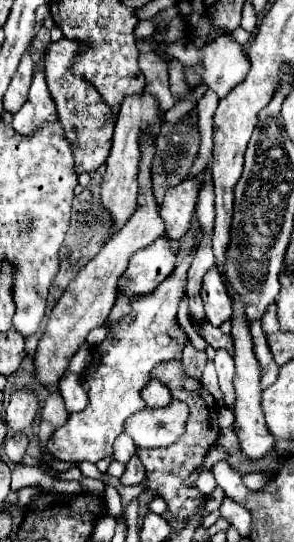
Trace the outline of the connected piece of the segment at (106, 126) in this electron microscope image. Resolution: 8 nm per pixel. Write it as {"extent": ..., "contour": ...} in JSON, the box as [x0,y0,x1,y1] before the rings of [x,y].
{"extent":[45,39,115,173],"contour":[[[61,39],[57,43],[51,43],[45,53],[45,79],[49,93],[57,105],[57,115],[59,121],[63,123],[65,135],[71,141],[73,155],[75,155],[75,173],[91,173],[99,165],[105,163],[109,149],[111,149],[111,139],[113,139],[113,127],[115,127],[115,113],[105,105],[103,97],[99,91],[87,83],[81,77],[75,77],[71,73],[71,61],[77,57],[77,43],[71,39]]]}

